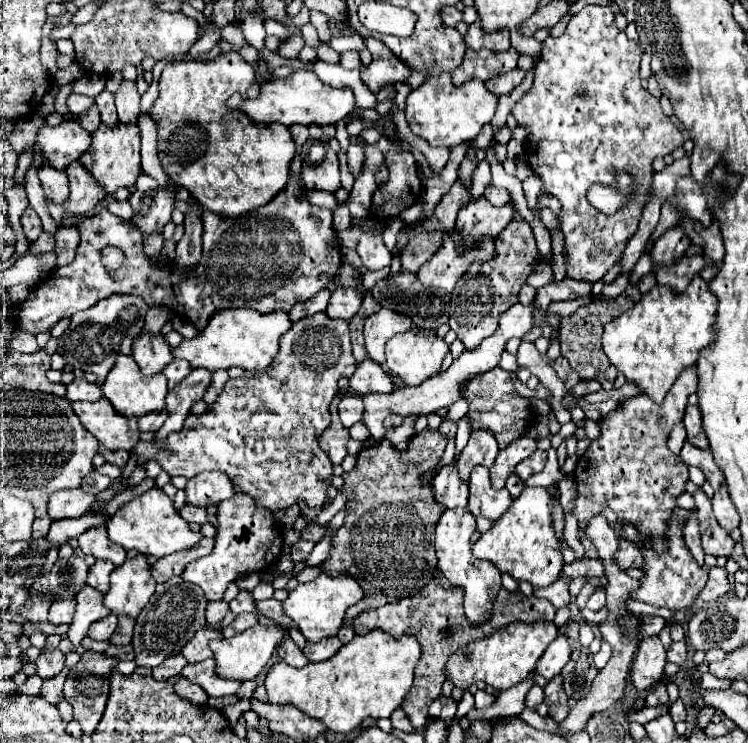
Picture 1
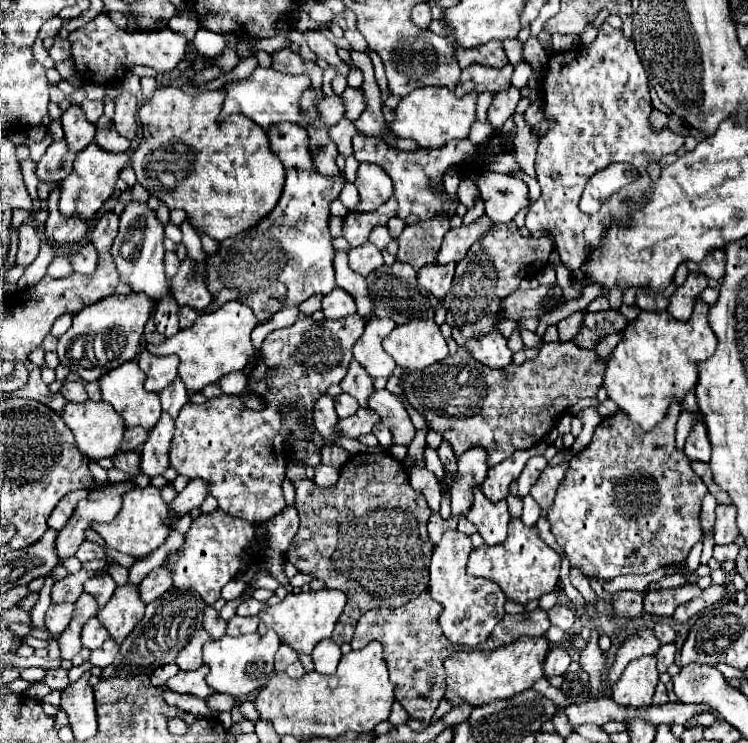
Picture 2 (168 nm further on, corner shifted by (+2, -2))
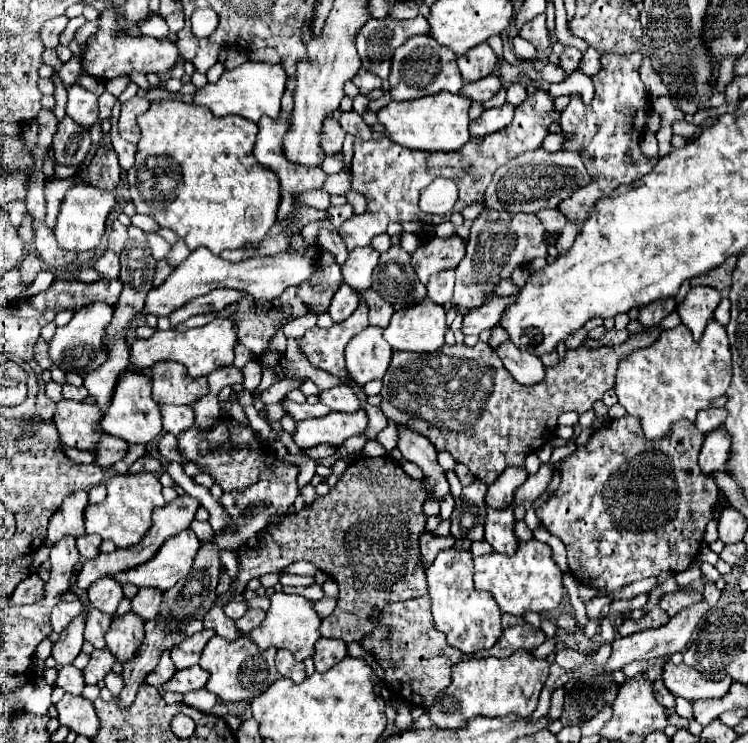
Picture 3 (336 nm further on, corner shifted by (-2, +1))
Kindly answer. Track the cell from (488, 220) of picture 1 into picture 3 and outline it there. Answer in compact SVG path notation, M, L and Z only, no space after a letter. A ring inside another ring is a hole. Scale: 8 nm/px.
M458 234L450 238L434 236L430 242L426 242L426 246L420 246L412 254L412 266L420 282L426 284L432 274L446 268L456 268L458 262L466 256L466 246L468 242Z

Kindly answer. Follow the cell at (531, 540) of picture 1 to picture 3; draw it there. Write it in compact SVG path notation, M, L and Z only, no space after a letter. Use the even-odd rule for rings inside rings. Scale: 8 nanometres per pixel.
M532 538L530 542L520 542L514 554L500 554L490 552L484 556L474 558L474 586L478 590L492 592L494 600L498 602L502 612L522 616L524 612L532 610L538 614L554 610L564 594L562 586L562 572L552 558L552 548L548 544L538 542Z

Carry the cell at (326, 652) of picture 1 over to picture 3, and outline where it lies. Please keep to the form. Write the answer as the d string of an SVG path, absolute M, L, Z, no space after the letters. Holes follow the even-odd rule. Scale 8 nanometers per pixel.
M320 638L316 642L316 654L314 654L316 672L328 672L344 656L346 656L346 642L338 638Z

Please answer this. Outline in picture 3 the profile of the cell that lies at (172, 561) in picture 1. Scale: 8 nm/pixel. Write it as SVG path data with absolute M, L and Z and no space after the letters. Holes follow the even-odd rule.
M140 588L138 594L132 598L132 612L142 616L144 620L156 618L162 602L162 590L158 588Z

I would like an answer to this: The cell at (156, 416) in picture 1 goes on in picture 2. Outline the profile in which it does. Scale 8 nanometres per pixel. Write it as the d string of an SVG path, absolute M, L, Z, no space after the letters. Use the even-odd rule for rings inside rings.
M134 427L134 429L126 429L118 453L134 451L134 449L138 449L146 439L148 439L148 431L144 431L144 429L136 429L136 427Z

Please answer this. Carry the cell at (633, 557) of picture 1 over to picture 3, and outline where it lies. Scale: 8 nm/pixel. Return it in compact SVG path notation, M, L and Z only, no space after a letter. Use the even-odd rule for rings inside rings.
M626 414L618 420L604 422L584 448L562 460L562 482L556 494L536 514L542 526L546 524L546 530L564 542L568 566L578 584L614 592L636 580L658 576L660 572L682 572L694 562L718 500L718 486L708 484L708 476L698 466L700 448L702 432L690 420L674 422L666 438L648 444L640 420Z

